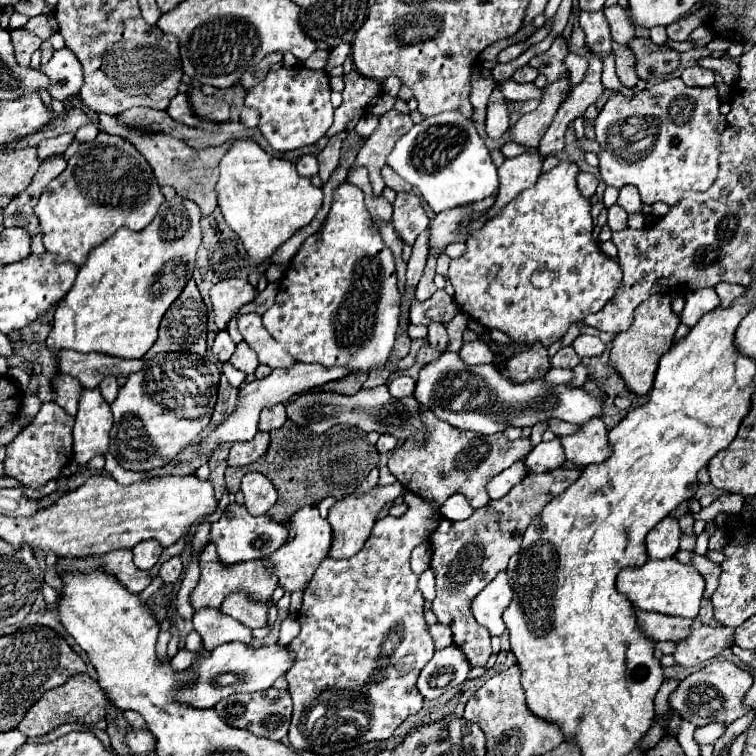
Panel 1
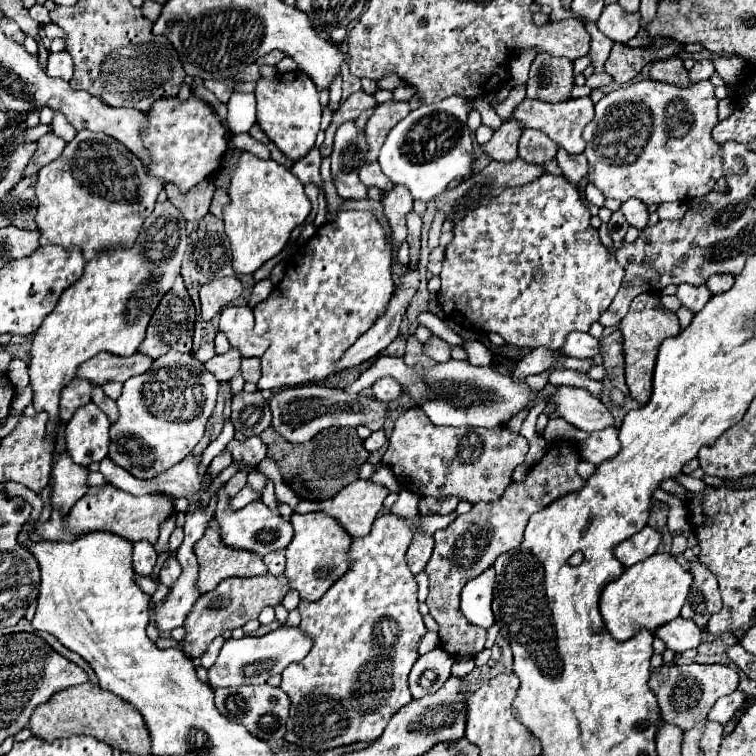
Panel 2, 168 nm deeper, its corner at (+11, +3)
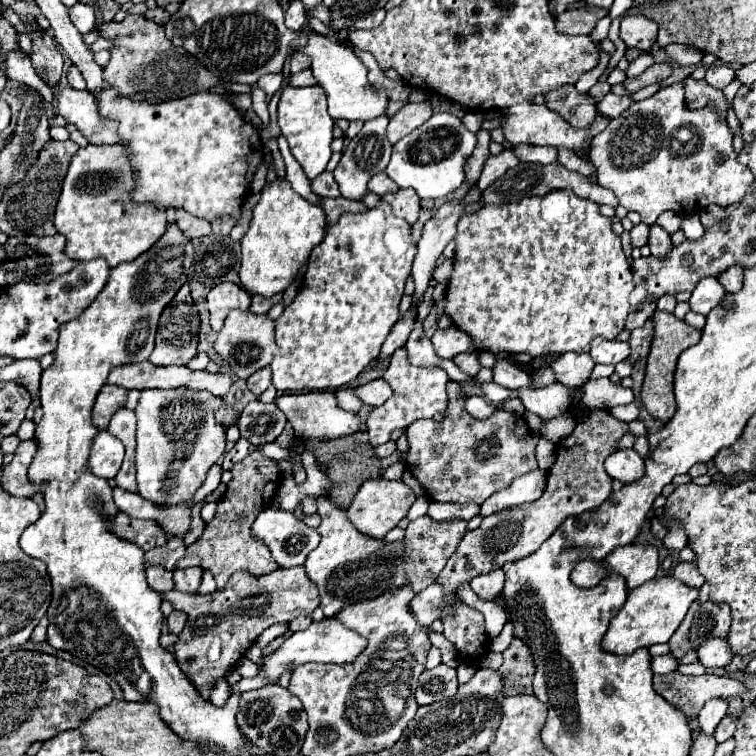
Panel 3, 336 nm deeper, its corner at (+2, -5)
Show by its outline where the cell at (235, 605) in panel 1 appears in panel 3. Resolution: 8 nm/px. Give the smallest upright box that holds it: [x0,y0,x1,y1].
[164,566,320,700]

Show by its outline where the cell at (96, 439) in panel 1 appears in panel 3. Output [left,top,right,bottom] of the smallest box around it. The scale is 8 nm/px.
[90,430,124,480]

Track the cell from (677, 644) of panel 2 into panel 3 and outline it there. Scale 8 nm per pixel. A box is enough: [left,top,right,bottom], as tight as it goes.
[696,638,734,668]

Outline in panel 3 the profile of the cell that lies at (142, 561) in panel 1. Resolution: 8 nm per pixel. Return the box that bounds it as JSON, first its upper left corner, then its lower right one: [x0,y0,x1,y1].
[146,566,174,594]

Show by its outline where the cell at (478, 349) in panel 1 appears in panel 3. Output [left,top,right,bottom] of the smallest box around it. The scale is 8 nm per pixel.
[492,360,530,390]

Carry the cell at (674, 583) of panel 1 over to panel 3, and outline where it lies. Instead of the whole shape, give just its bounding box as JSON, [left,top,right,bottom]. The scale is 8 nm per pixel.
[602,576,698,654]

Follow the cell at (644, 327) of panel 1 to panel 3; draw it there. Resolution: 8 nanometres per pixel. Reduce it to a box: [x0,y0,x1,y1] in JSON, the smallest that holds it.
[642,312,700,422]

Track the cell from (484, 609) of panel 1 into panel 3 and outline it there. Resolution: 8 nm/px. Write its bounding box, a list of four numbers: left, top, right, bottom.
[472,570,504,600]

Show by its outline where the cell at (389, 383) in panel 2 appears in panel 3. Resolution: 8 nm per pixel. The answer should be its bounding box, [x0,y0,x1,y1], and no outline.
[354,380,392,406]

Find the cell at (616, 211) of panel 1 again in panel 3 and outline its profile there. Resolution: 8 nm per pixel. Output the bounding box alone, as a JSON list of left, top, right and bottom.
[630,224,648,248]

